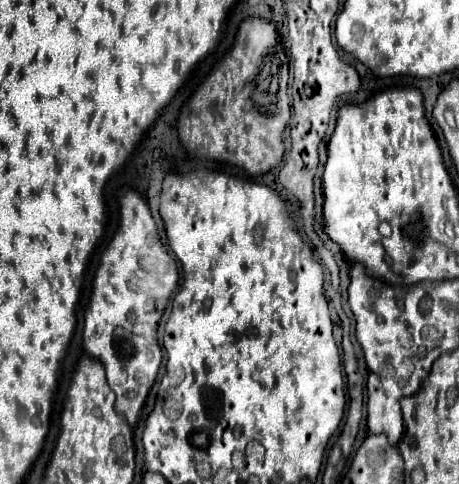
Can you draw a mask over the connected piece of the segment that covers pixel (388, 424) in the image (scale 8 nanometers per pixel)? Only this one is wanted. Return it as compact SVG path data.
M373 372L367 378L367 428L369 432L385 434L389 444L397 444L403 432L399 402L385 396L379 376Z

